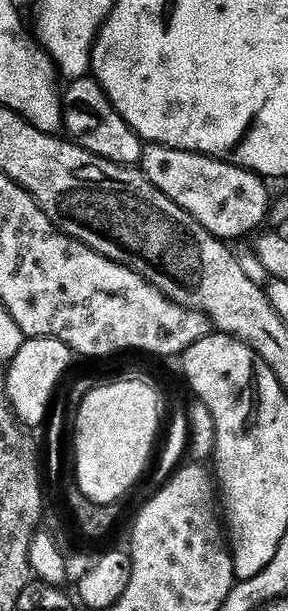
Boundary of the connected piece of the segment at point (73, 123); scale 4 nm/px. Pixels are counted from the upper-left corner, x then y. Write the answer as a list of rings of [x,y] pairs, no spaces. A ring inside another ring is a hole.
[[[94,78],[74,80],[62,92],[64,127],[67,139],[80,145],[85,151],[101,156],[115,164],[136,166],[143,161],[145,145],[136,131],[120,117],[118,110],[110,102],[104,87]]]

